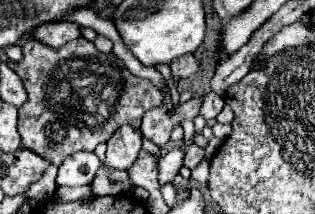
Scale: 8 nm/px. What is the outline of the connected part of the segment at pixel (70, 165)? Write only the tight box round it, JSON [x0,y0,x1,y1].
[58,152,100,186]

